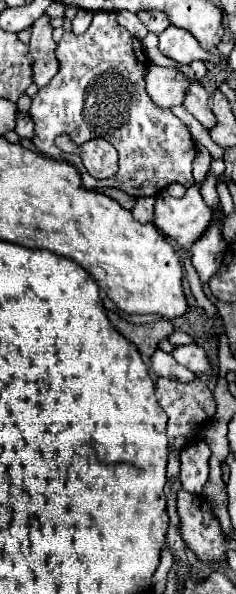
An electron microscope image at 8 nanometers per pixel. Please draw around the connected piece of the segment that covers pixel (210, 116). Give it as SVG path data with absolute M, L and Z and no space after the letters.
M190 79L190 91L188 91L188 99L184 101L184 107L206 127L212 129L216 125L216 117L208 105L208 93L206 89Z

